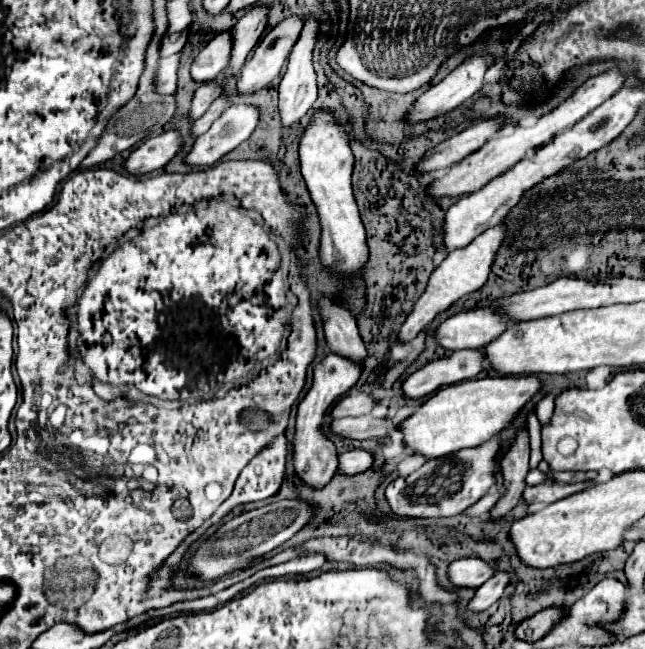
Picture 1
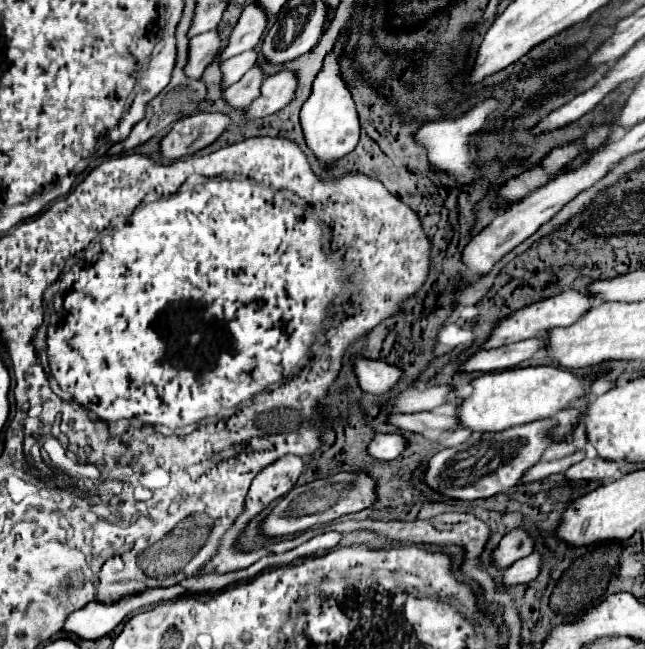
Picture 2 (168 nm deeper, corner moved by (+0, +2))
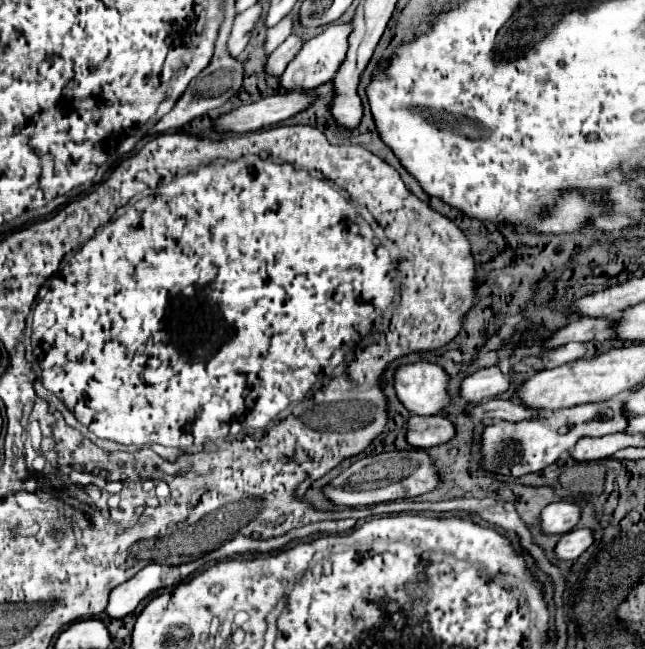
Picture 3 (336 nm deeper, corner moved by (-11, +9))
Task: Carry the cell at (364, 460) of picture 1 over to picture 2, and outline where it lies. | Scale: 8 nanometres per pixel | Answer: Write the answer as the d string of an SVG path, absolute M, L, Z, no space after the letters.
M378 434L370 446L368 454L378 460L394 460L408 448L408 438L402 434Z

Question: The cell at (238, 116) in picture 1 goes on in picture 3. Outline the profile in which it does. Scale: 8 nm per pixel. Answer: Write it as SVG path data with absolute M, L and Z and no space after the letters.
M331 25L327 27L321 35L313 37L311 41L307 41L303 45L303 49L295 55L295 59L287 65L285 73L281 75L281 89L285 93L305 93L305 91L311 91L311 89L317 89L319 85L323 83L329 83L333 77L335 77L335 71L337 71L337 65L341 65L343 61L343 55L347 51L347 37L351 33L351 25Z

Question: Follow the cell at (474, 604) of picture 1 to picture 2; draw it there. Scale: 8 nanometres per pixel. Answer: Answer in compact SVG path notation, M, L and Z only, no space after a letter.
M532 552L530 556L520 558L518 562L514 562L514 564L504 572L502 584L504 584L504 586L516 586L516 584L524 584L524 582L534 580L534 578L540 574L542 560L544 560L544 556L542 556L540 552Z

